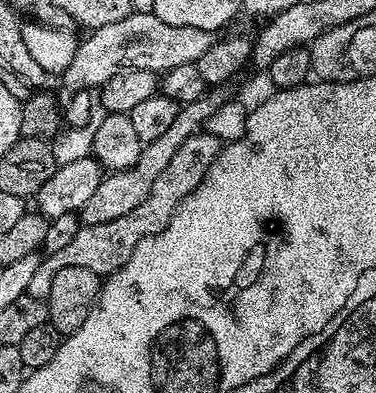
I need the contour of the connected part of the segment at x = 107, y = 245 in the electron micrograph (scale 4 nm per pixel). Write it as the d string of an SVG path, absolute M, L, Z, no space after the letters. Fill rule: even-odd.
M206 132L189 136L189 140L185 140L185 144L177 148L173 160L169 160L169 164L166 165L165 172L157 176L157 181L153 184L153 192L149 192L145 204L137 204L133 212L125 212L125 216L117 216L117 220L109 220L107 224L80 225L75 231L73 240L69 240L69 244L65 244L61 252L47 254L40 261L37 272L33 272L33 280L29 280L27 294L46 300L49 296L49 287L53 285L53 276L57 276L61 268L89 268L89 272L100 276L120 270L125 260L133 256L141 240L166 228L173 212L177 212L180 202L195 191L201 180L205 180L205 172L209 172L213 160L217 160L220 149L221 143L217 136Z

